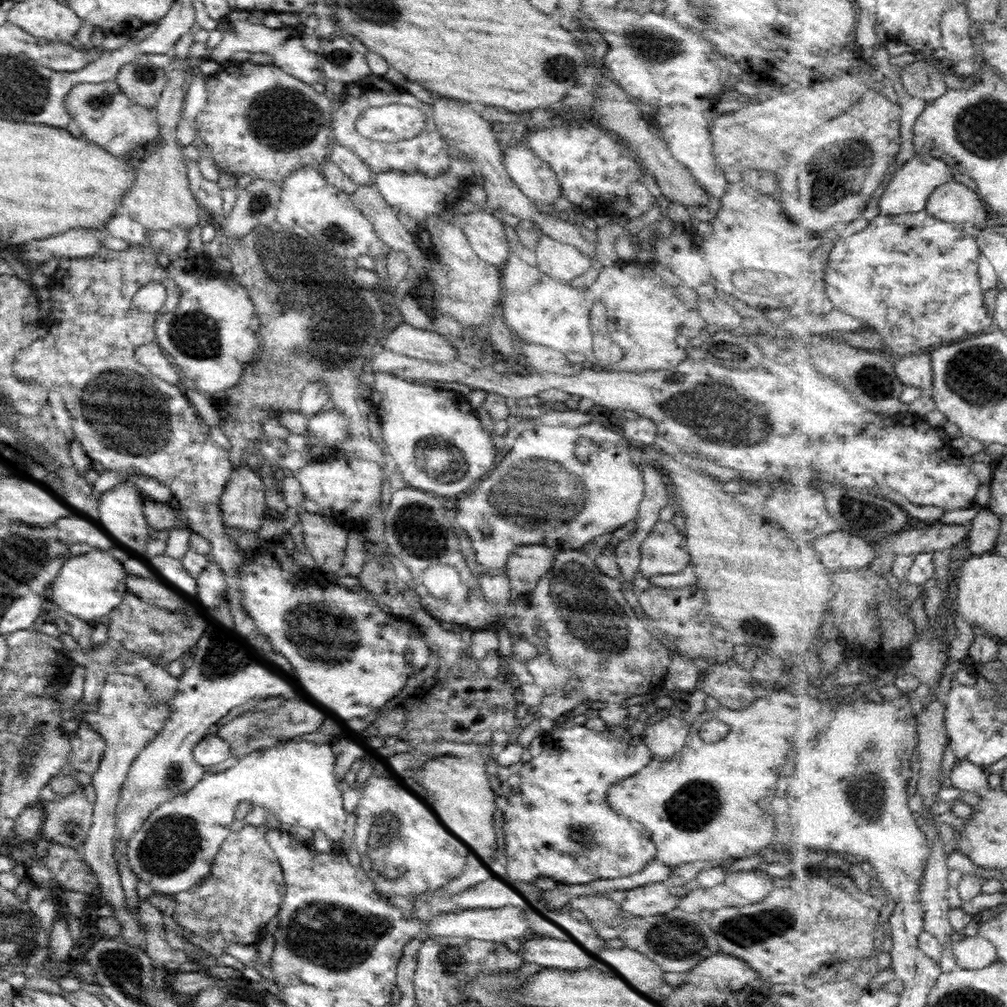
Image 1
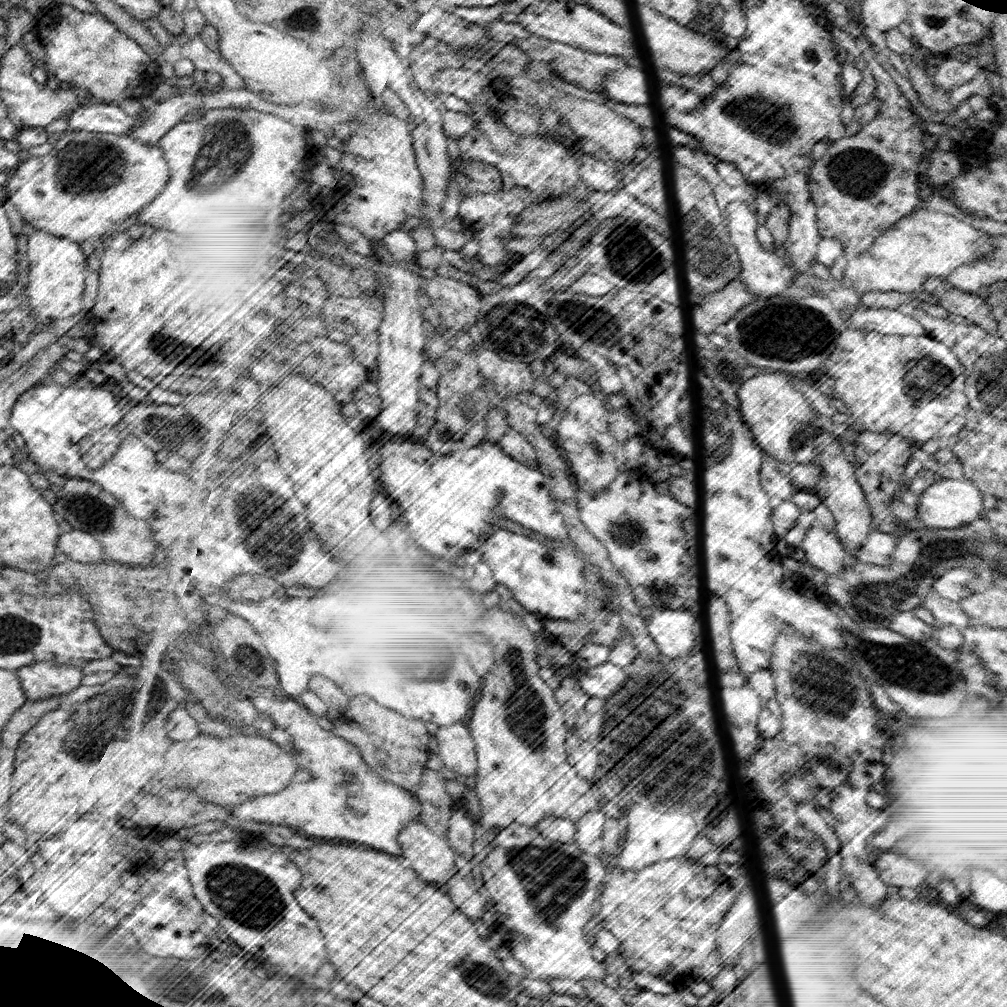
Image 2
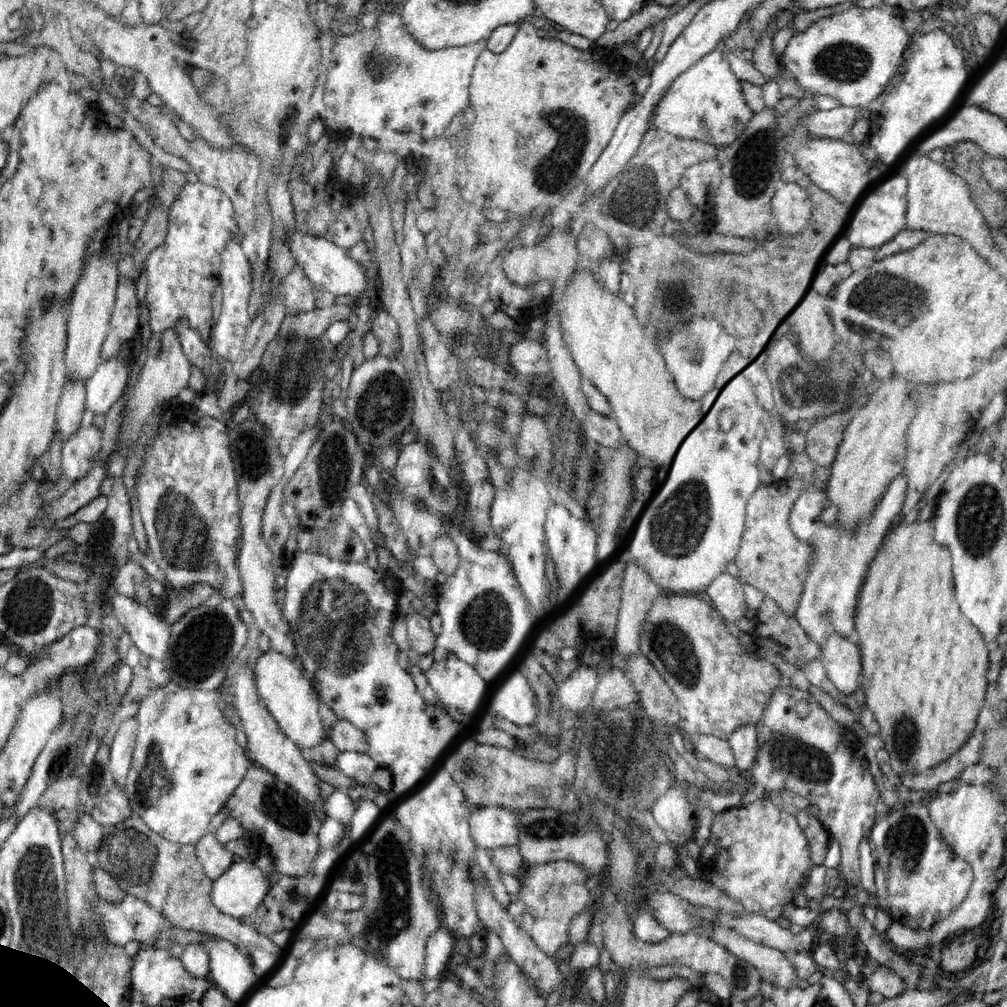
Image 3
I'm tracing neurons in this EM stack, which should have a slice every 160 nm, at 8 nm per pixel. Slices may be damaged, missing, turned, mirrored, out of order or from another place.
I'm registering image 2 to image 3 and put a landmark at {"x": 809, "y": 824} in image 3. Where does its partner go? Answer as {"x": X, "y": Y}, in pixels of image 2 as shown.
{"x": 601, "y": 937}

